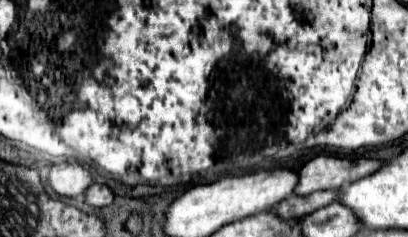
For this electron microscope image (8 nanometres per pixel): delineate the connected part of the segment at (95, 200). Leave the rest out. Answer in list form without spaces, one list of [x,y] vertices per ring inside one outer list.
[[[92,184],[86,192],[86,202],[96,208],[108,206],[112,204],[112,200],[114,200],[114,192],[106,184]]]

